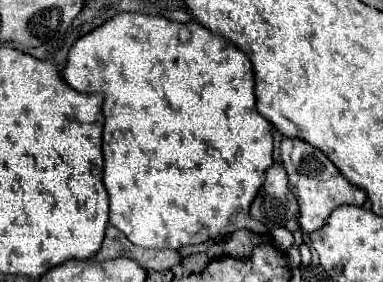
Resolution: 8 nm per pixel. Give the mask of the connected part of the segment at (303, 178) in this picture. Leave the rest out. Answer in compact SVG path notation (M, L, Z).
M283 138L281 142L281 160L283 166L289 174L289 186L293 190L293 194L297 196L299 202L299 224L301 230L305 234L319 230L321 226L325 226L327 218L331 216L331 212L341 206L341 204L355 204L355 206L363 206L363 202L367 200L367 194L351 184L349 180L345 180L345 176L337 170L337 166L315 146L311 146L305 140L299 138Z

